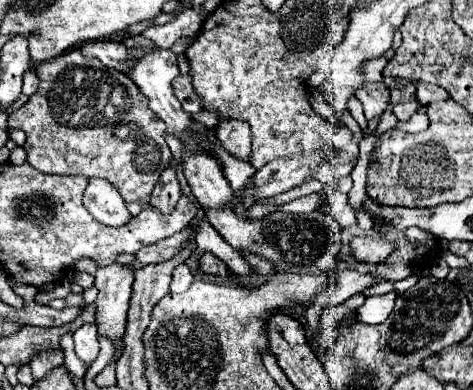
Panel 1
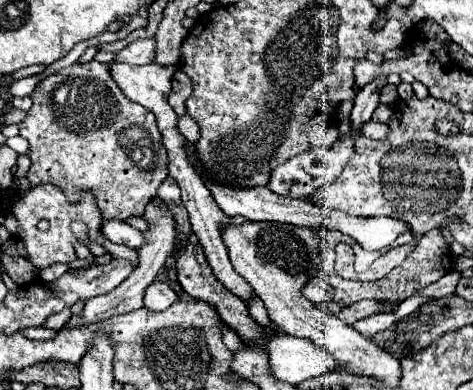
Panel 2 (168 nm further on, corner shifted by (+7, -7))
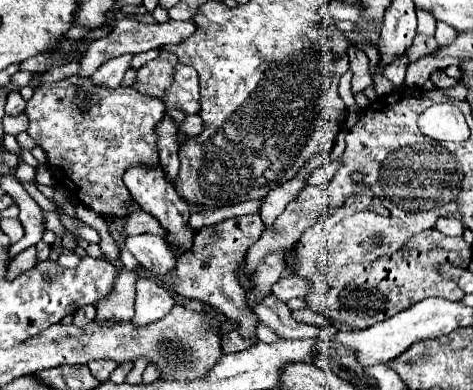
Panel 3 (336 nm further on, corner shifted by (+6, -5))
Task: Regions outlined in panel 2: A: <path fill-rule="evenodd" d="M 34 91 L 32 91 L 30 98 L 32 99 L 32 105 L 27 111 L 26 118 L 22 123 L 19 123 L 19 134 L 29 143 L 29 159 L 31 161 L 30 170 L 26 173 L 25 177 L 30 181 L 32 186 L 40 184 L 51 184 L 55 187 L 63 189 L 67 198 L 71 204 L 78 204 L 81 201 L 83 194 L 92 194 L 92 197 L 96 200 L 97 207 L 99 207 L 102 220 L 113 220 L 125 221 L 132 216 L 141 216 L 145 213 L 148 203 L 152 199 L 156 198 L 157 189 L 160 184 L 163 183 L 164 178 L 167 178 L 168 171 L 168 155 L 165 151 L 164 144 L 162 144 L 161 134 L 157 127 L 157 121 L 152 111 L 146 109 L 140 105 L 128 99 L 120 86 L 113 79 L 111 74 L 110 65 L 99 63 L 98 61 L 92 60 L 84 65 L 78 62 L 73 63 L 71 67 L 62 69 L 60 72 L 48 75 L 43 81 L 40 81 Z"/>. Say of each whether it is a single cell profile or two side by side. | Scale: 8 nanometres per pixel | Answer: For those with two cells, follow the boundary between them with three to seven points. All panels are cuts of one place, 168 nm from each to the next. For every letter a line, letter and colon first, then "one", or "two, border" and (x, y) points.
A: one

